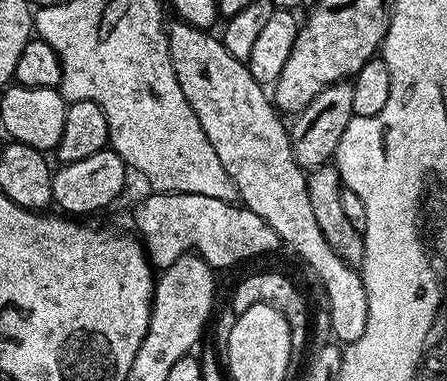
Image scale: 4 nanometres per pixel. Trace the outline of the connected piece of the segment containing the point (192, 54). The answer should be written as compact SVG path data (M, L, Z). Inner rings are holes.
M186 21L170 24L167 44L177 85L181 85L181 93L185 93L185 101L197 113L209 145L213 145L221 165L225 165L225 173L229 173L238 189L242 206L257 213L286 246L288 243L319 274L327 294L325 307L331 312L332 336L343 345L357 341L369 321L369 297L362 274L329 249L329 241L325 241L325 233L321 233L309 205L307 175L293 157L288 128L279 120L280 112L268 92L263 92L264 84L249 73L244 60L225 49L222 38L214 39L211 33Z

